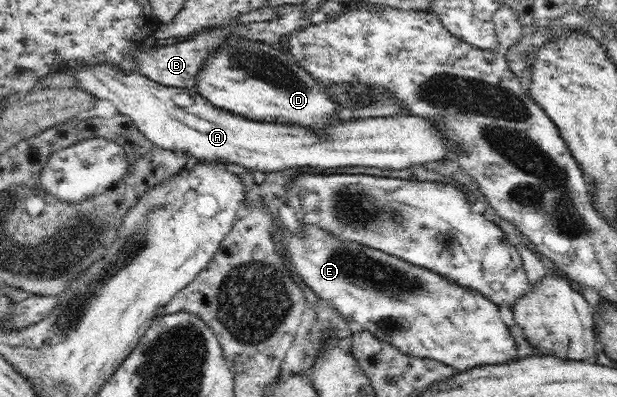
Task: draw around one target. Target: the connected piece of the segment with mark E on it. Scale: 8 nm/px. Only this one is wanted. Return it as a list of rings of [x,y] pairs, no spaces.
[[[313,224],[302,225],[302,232],[293,235],[283,227],[284,245],[296,271],[319,298],[329,300],[345,320],[358,322],[382,342],[389,342],[414,358],[432,358],[453,367],[457,372],[484,364],[512,362],[518,356],[516,341],[508,326],[500,319],[499,306],[480,291],[460,287],[430,269],[412,264],[403,258],[374,250],[356,242],[340,241]]]

